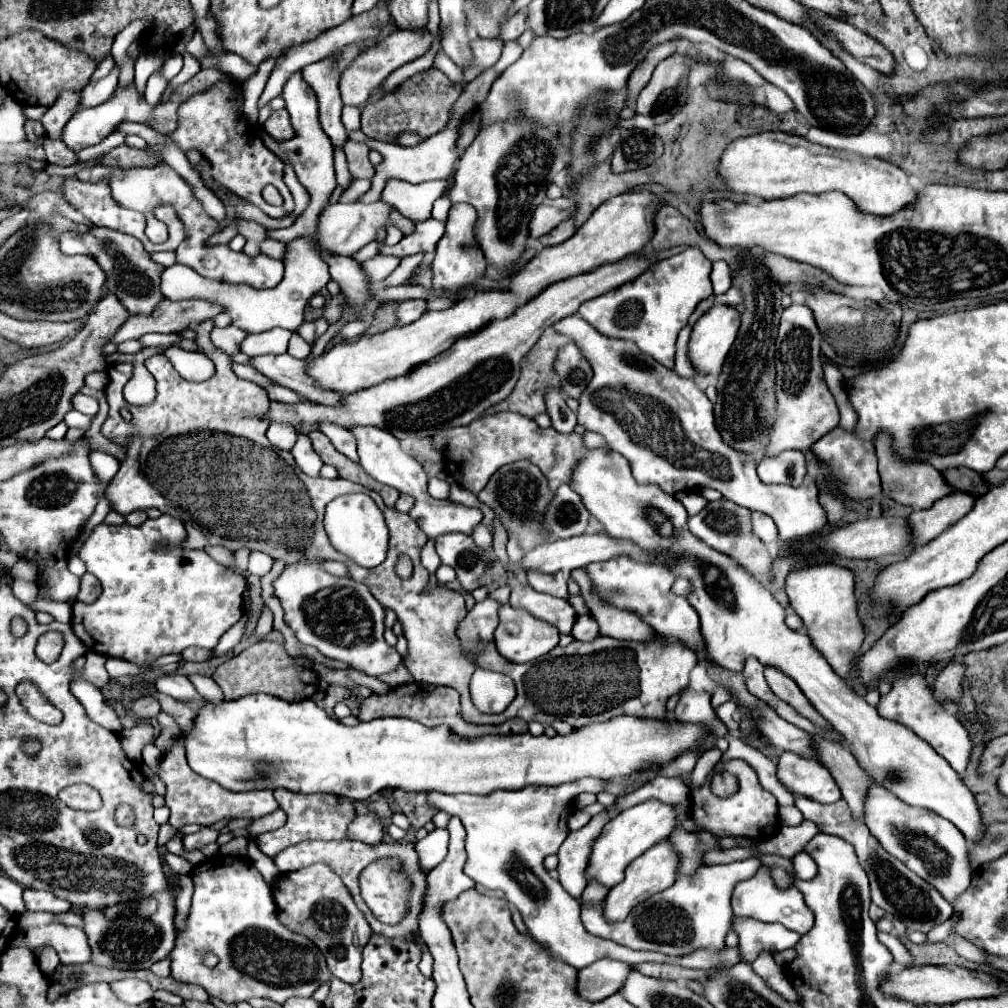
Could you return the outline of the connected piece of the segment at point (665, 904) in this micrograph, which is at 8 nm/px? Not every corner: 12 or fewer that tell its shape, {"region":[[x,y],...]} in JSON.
{"region":[[756,857],[678,875],[622,923],[582,907],[596,937],[684,957],[724,949],[732,891]]}

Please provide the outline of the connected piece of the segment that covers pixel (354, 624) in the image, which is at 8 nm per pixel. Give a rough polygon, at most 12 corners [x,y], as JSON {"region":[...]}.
{"region":[[320,559],[274,581],[304,645],[372,677],[402,663],[384,607]]}

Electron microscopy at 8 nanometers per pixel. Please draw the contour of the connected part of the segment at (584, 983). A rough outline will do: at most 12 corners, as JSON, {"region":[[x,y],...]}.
{"region":[[600,959],[578,971],[578,993],[602,1001],[618,993],[632,967]]}

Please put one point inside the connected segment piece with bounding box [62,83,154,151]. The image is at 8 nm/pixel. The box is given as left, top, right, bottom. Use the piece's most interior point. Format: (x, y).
(89, 126)

